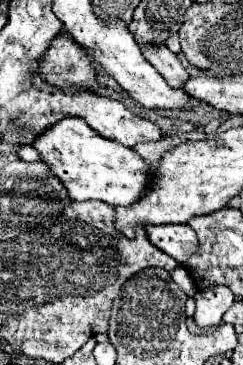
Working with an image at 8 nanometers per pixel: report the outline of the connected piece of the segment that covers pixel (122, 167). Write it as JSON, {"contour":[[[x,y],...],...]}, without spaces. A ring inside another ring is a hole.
{"contour":[[[68,117],[54,123],[32,141],[32,147],[40,153],[40,161],[48,165],[48,173],[60,179],[72,201],[98,199],[108,205],[132,205],[140,199],[148,187],[150,169],[138,153],[132,149],[100,137],[84,119]]]}

